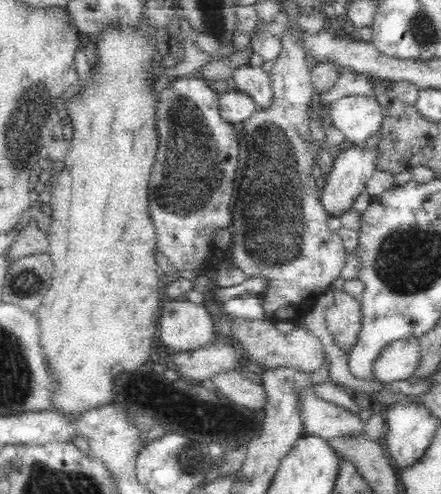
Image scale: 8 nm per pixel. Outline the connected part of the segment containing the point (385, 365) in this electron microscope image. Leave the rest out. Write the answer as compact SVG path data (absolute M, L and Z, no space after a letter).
M418 339L391 341L372 364L372 377L384 385L406 381L420 362Z

